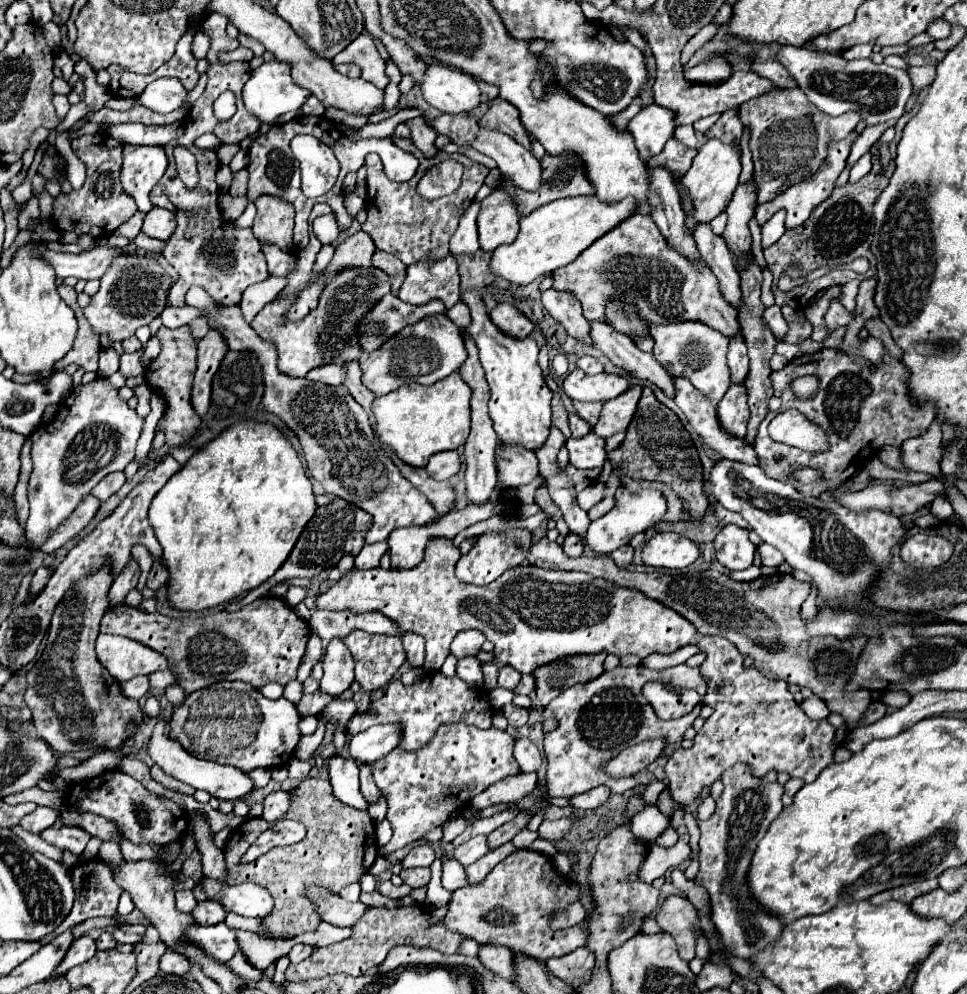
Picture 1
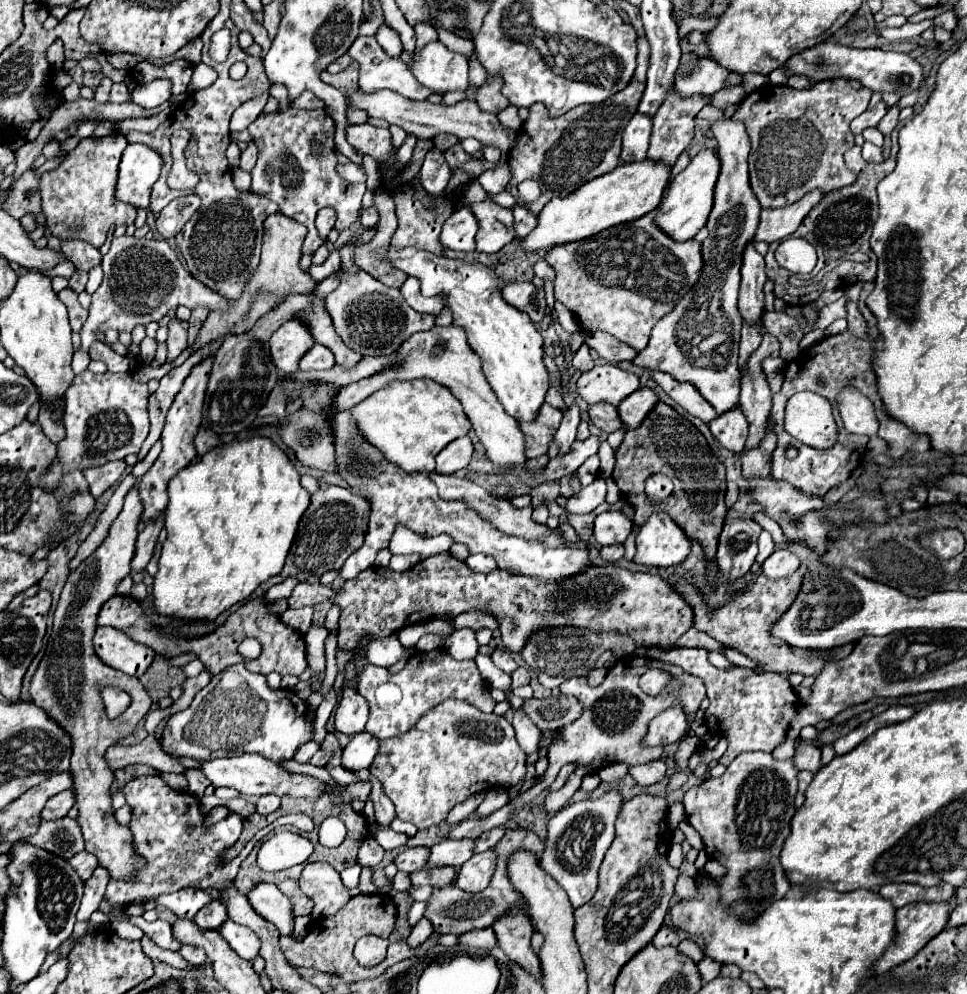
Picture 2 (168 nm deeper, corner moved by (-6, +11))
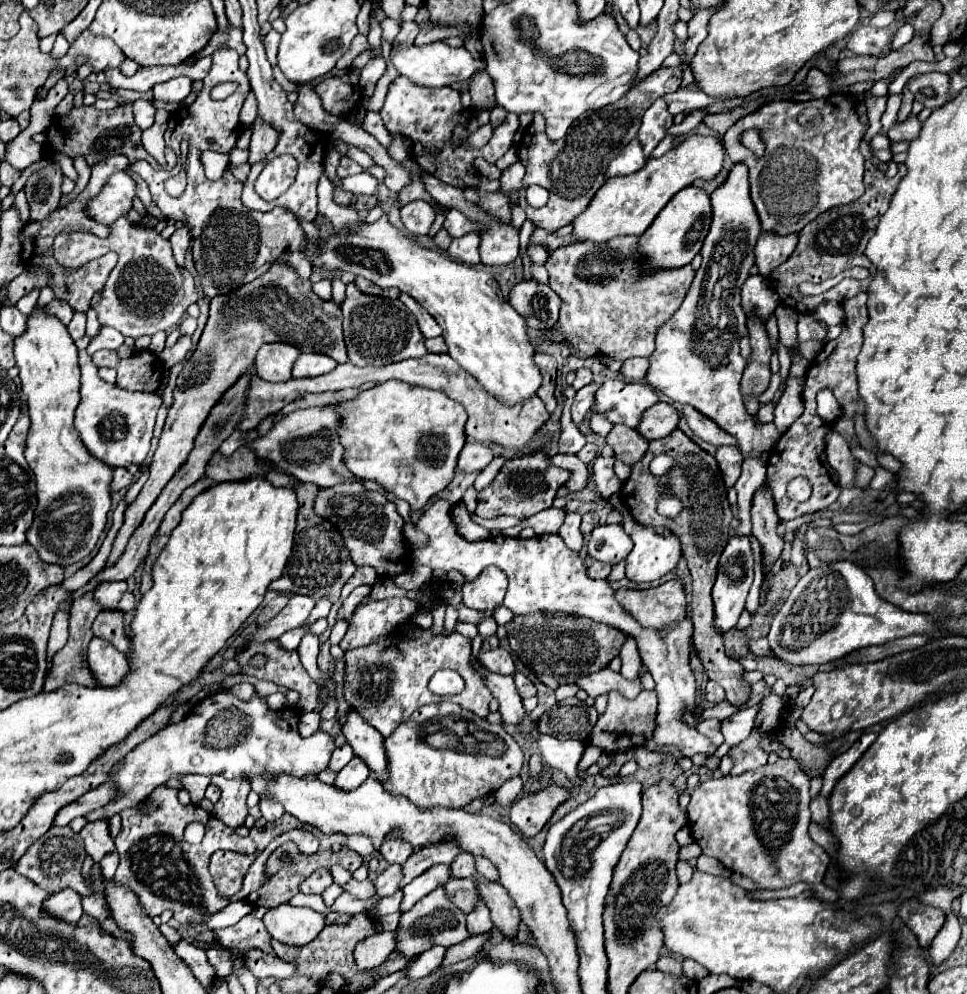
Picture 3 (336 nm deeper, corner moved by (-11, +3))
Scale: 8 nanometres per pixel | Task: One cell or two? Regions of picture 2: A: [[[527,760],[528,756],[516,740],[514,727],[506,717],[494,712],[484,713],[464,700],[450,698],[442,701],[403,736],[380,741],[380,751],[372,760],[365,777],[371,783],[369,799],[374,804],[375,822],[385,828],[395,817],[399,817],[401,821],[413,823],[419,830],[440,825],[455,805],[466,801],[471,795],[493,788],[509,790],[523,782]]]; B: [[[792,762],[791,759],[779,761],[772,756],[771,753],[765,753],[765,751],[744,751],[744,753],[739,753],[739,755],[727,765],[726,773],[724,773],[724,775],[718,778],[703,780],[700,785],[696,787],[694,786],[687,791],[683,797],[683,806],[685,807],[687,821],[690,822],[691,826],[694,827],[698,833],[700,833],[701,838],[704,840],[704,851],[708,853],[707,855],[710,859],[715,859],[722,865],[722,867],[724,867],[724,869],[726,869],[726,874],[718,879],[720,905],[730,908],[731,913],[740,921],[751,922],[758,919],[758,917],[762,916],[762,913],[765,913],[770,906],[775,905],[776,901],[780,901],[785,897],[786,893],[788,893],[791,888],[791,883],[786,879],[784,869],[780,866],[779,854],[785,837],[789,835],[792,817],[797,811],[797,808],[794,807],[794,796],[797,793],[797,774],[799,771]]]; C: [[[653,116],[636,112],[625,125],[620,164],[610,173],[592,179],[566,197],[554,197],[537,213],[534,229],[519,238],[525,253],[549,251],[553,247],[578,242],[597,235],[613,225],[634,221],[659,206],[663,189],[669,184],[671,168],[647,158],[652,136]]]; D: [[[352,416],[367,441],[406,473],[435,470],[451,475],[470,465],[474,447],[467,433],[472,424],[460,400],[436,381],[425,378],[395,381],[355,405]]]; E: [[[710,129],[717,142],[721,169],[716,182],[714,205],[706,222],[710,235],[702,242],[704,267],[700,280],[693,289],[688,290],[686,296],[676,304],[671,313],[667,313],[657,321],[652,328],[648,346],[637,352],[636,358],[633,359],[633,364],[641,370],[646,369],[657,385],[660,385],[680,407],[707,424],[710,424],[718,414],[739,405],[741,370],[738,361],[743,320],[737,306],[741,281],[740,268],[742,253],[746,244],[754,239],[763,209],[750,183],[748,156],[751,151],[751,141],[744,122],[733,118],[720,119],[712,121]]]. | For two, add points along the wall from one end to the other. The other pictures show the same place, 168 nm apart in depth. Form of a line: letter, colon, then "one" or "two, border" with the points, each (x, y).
A: two, border (368, 774), (371, 773), (379, 781), (394, 805), (396, 816)
B: one
C: two, border (646, 157), (640, 161), (620, 162)
D: two, border (466, 436), (459, 436), (452, 440), (434, 458), (435, 469)
E: two, border (647, 370), (662, 370), (679, 380), (690, 383), (718, 413)

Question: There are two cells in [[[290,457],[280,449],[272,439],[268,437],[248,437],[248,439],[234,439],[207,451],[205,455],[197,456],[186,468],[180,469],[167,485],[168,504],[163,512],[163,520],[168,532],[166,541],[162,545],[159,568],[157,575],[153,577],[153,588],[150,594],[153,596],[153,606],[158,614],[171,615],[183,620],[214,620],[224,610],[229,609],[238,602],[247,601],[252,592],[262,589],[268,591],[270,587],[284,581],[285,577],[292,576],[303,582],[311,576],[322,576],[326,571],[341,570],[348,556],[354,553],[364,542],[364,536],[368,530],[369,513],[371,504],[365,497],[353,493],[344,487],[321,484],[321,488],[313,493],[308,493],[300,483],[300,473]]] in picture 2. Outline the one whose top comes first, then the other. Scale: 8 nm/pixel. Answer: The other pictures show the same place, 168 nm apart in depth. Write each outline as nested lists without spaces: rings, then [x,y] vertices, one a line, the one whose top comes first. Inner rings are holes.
[[[248,437],[248,439],[234,439],[207,451],[205,455],[197,456],[186,468],[180,469],[167,485],[168,504],[163,512],[163,520],[168,532],[166,541],[162,545],[159,568],[157,575],[153,577],[153,588],[150,594],[153,596],[153,606],[158,614],[171,615],[183,620],[214,620],[224,610],[229,609],[238,602],[247,601],[252,592],[258,591],[259,585],[270,577],[278,575],[285,564],[285,559],[291,549],[292,543],[298,531],[298,525],[304,512],[310,506],[311,494],[300,483],[300,473],[290,457],[280,449],[272,439],[268,437]]]
[[[322,483],[321,488],[311,495],[310,506],[300,520],[283,569],[278,575],[263,581],[258,589],[266,592],[289,576],[303,582],[311,576],[322,576],[326,571],[341,570],[348,556],[364,542],[370,512],[371,504],[365,497],[344,487]]]

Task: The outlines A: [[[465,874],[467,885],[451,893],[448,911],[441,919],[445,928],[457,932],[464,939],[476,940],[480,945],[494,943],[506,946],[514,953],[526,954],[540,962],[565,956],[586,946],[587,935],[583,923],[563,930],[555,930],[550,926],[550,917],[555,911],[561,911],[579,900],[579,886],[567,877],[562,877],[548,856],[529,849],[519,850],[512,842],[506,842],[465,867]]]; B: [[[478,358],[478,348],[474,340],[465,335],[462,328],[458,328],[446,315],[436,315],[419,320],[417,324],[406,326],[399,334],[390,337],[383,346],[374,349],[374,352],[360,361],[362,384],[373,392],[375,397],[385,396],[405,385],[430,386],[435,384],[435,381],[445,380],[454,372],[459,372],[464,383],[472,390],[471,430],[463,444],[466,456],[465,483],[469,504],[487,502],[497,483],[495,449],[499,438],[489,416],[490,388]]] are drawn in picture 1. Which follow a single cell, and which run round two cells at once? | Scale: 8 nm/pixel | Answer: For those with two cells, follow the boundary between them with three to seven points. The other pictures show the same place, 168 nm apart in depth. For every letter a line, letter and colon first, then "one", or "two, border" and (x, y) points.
A: two, border (517, 850), (502, 859), (482, 881), (467, 885)
B: two, border (464, 334), (462, 336), (467, 357), (459, 367), (459, 371)

